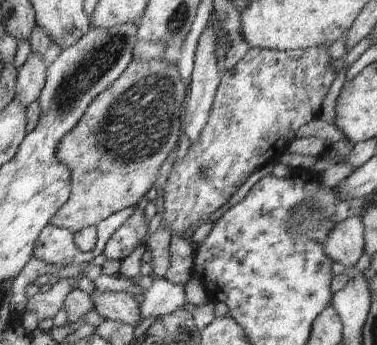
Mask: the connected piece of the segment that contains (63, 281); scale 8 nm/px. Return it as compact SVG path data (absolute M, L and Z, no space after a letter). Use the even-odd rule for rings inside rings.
M79 277L75 279L60 278L49 291L37 292L34 296L27 298L26 311L35 313L39 323L46 319L53 319L57 312L62 310L68 293L74 289L73 282L77 282L79 279Z

